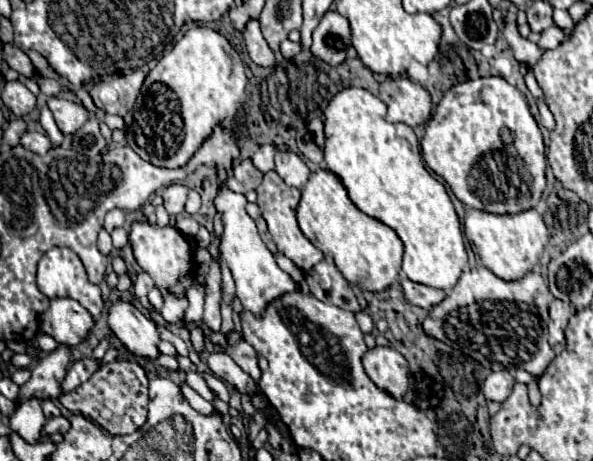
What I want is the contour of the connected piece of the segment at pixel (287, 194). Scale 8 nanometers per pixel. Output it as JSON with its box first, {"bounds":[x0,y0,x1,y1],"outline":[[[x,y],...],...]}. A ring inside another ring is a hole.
{"bounds":[256,170,324,272],"outline":[[[270,170],[264,174],[264,180],[256,192],[258,192],[258,206],[262,210],[262,218],[268,224],[272,240],[278,246],[278,252],[284,254],[286,258],[290,258],[302,272],[316,266],[316,262],[320,262],[324,258],[324,254],[302,234],[302,230],[298,228],[298,222],[296,222],[296,208],[300,202],[300,190],[286,186],[284,180],[274,170]]]}

